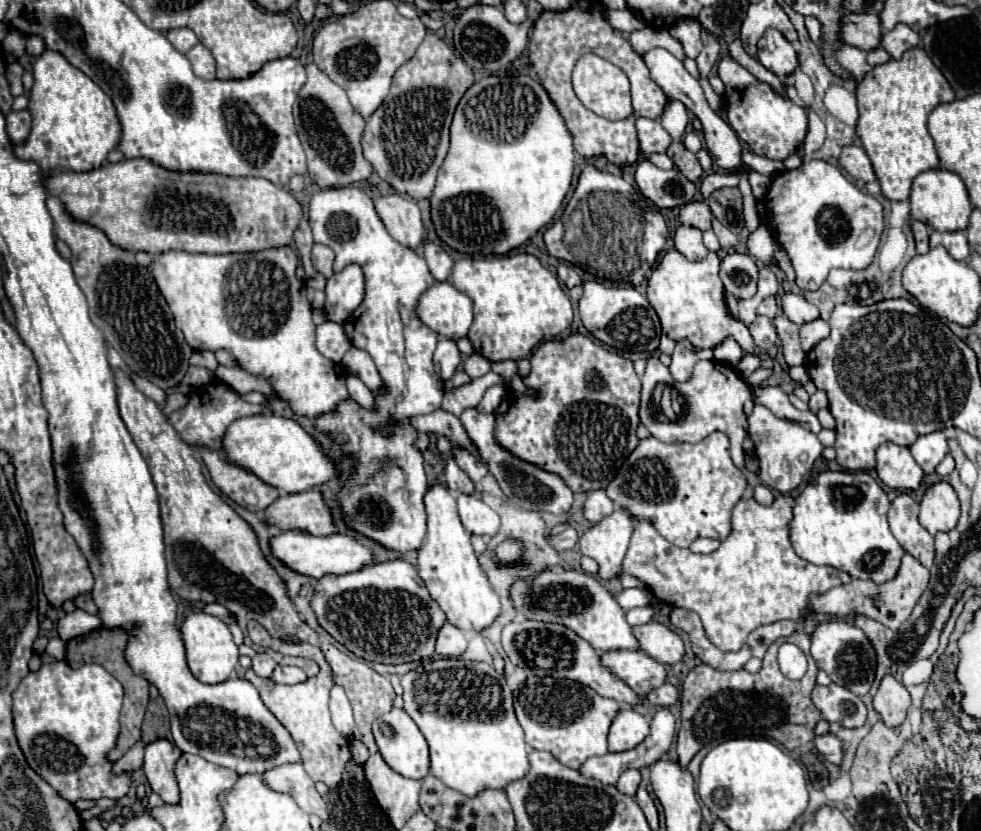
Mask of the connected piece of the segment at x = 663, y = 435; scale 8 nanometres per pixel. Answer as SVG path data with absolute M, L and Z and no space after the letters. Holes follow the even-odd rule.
M657 356L647 360L647 370L643 374L643 390L641 390L641 410L639 418L647 426L647 430L661 442L699 442L707 438L711 432L723 432L729 438L729 452L731 460L737 468L745 468L745 454L741 448L743 438L747 436L747 412L753 408L753 392L751 386L741 378L737 370L729 370L727 364L719 364L717 360L699 360L691 374L691 380L677 382L673 380L669 368L661 364ZM657 384L669 384L677 388L687 400L687 412L683 422L659 422L651 416L649 404L653 398L653 390Z

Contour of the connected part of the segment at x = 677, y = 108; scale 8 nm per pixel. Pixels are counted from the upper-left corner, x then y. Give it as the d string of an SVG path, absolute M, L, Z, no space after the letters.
M671 100L665 106L661 124L665 130L669 130L669 124L687 124L687 108L679 100Z

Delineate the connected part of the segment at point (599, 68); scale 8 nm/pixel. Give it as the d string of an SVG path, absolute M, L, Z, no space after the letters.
M595 54L579 58L573 70L573 88L577 98L591 112L603 118L607 116L607 120L619 116L619 72L621 68Z

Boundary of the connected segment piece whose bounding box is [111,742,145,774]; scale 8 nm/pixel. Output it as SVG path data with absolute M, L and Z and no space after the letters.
M137 742L127 754L123 754L119 760L111 764L113 774L131 774L143 766L143 742Z

